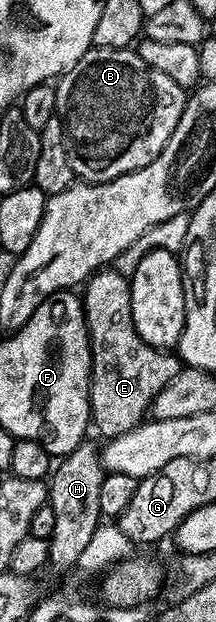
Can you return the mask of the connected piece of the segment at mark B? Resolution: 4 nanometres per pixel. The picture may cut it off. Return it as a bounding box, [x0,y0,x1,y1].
[56,47,186,183]

